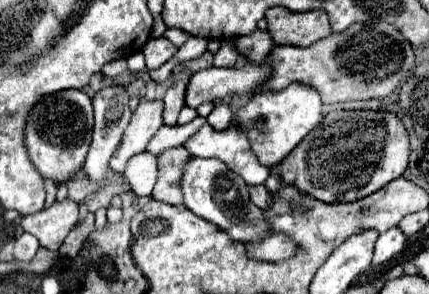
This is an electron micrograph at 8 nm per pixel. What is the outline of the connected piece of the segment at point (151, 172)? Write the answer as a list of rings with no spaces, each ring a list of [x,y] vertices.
[[[137,154],[127,162],[125,178],[137,196],[149,196],[157,182],[157,156]]]

